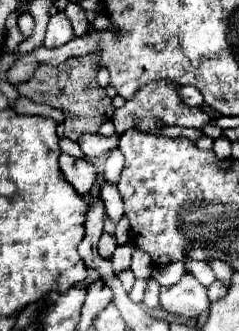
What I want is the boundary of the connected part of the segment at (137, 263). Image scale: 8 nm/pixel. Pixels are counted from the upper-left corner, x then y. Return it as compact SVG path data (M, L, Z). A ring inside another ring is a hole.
M136 249L134 259L132 259L132 271L134 271L136 279L148 279L152 275L152 269L154 269L154 265L152 265L150 255L142 249Z

